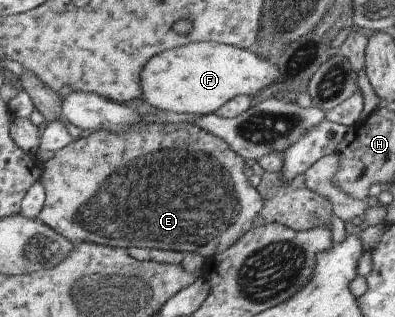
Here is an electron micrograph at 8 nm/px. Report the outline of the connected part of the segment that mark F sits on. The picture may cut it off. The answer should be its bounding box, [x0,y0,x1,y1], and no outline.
[140,42,280,116]

